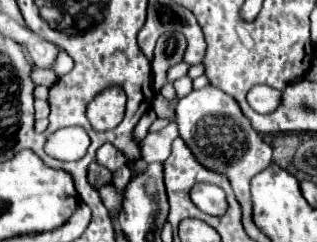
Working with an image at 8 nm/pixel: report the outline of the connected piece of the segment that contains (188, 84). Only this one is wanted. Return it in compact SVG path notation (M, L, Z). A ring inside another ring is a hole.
M180 77L174 81L174 89L176 89L176 99L168 101L170 105L176 105L176 101L180 101L184 95L188 95L192 91L192 79L190 77Z

